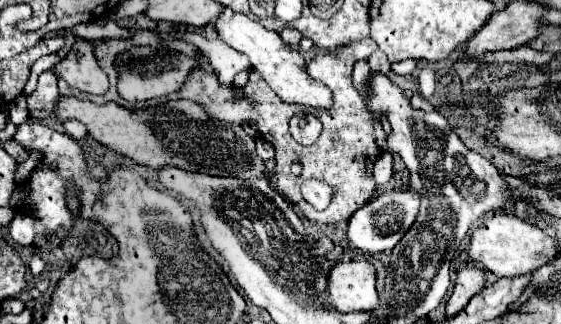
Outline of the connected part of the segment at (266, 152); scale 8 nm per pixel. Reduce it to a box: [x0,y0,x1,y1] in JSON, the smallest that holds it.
[256,139,275,161]

